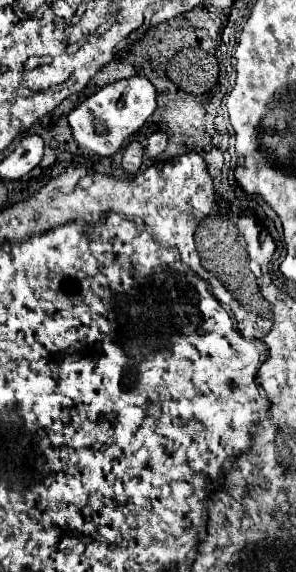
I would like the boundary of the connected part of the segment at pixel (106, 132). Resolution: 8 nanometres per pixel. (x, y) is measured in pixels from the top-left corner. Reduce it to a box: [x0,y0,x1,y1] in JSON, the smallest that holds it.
[69,76,157,156]

